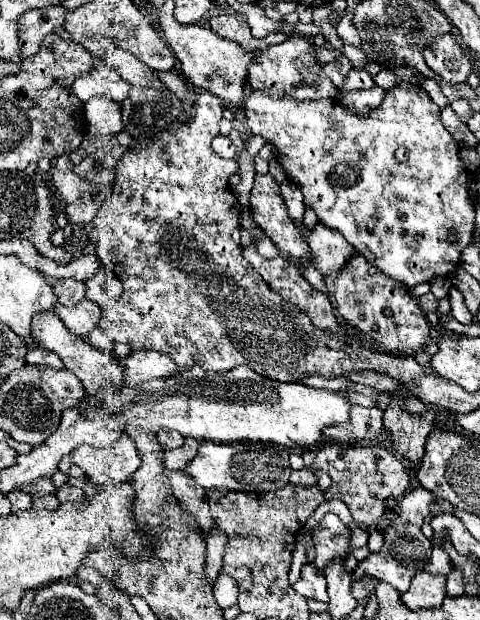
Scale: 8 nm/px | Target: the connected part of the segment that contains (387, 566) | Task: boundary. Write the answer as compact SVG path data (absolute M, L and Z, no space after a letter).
M398 524L398 528L386 526L382 550L376 554L370 554L364 562L360 562L360 566L351 575L352 582L359 581L365 574L372 574L374 578L394 586L398 592L406 592L410 588L410 580L428 566L430 554L432 554L432 544L420 532L418 526L414 524Z

